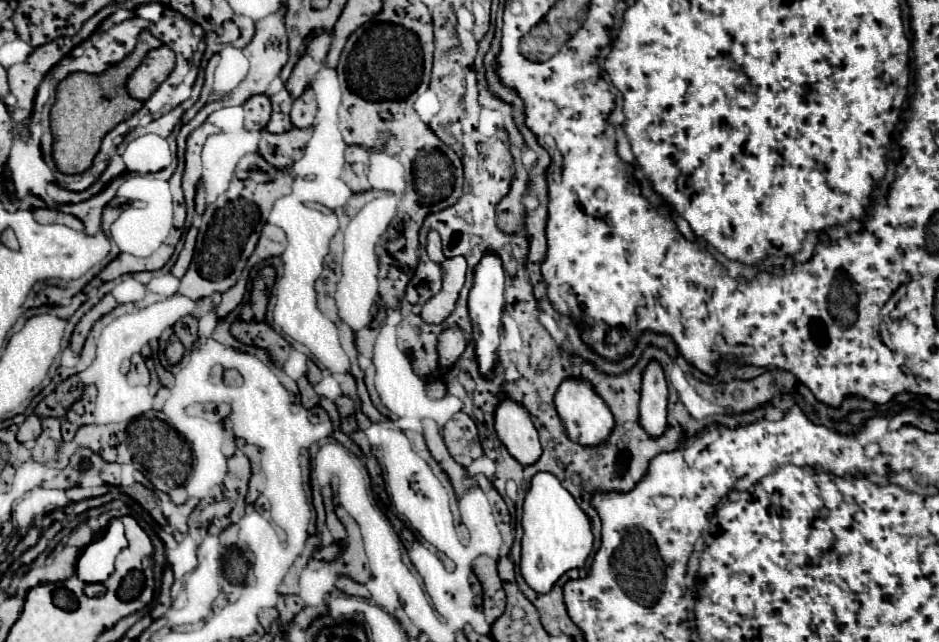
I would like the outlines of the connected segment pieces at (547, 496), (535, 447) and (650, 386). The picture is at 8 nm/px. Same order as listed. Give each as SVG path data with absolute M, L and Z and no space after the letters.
M537 473L533 477L525 497L521 523L521 575L537 593L549 593L561 575L571 569L581 569L593 551L593 533L587 515L551 473Z
M503 399L495 413L495 429L499 441L507 447L509 455L521 465L533 465L543 455L537 429L533 427L529 413L509 399Z
M655 361L647 365L643 373L641 385L641 427L653 439L659 439L669 423L667 423L667 381L661 365Z

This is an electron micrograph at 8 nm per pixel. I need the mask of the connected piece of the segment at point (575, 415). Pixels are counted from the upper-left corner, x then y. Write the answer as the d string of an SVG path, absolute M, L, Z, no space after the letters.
M567 379L559 385L557 393L555 393L555 407L557 413L565 425L567 437L581 445L581 447L597 447L599 443L605 443L613 431L613 415L609 411L609 407L605 405L605 401L591 389L589 383L585 381L575 381L575 379Z

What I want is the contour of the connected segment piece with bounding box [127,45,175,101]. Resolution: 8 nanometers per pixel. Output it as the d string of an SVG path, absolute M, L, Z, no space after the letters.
M167 45L149 51L141 65L127 79L129 95L139 101L149 99L151 93L161 85L161 81L165 81L165 77L173 71L173 65L175 53Z

